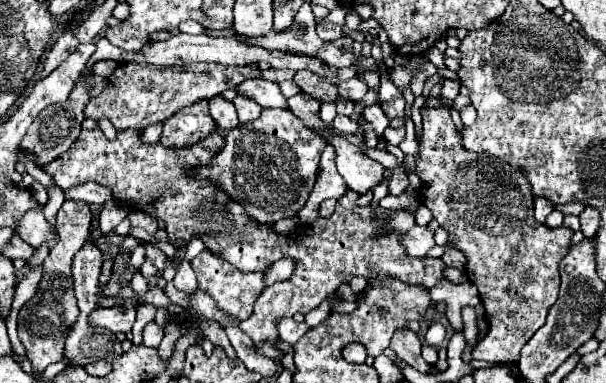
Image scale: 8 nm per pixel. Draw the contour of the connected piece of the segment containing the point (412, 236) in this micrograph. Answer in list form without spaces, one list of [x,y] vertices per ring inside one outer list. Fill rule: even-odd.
[[[415,226],[413,230],[407,230],[399,238],[401,246],[409,256],[427,256],[429,248],[433,248],[433,232],[425,226]]]

